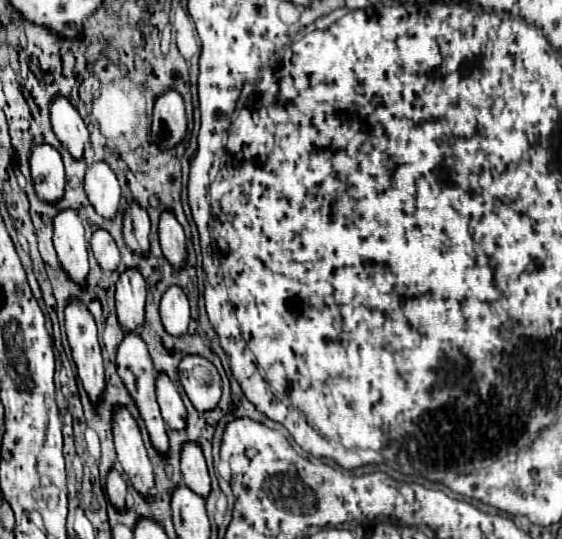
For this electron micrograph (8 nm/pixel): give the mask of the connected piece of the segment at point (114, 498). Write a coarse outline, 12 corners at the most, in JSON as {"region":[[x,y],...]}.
{"region":[[109,471],[105,491],[117,511],[125,511],[127,483]]}

